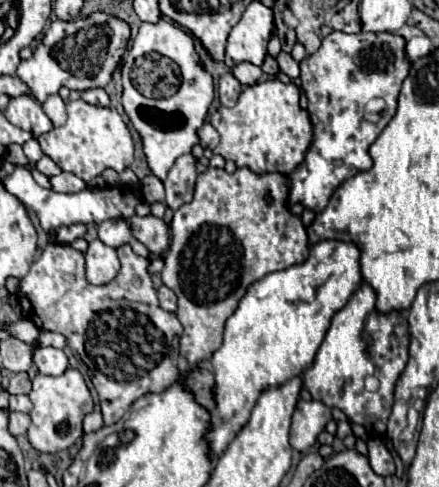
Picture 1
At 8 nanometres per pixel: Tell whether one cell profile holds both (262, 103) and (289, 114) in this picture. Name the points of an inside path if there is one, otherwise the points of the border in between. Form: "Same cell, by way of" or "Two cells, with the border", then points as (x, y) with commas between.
Same cell, by way of (276, 108)

